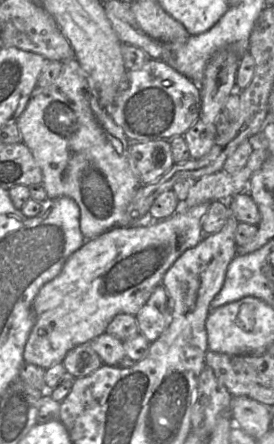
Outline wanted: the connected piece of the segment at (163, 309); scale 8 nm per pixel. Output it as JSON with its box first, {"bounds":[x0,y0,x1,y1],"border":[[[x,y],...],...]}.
{"bounds":[136,285,171,343],"border":[[[162,285],[156,286],[140,311],[136,315],[140,333],[150,343],[156,341],[171,322],[171,313],[168,308],[166,288]]]}

